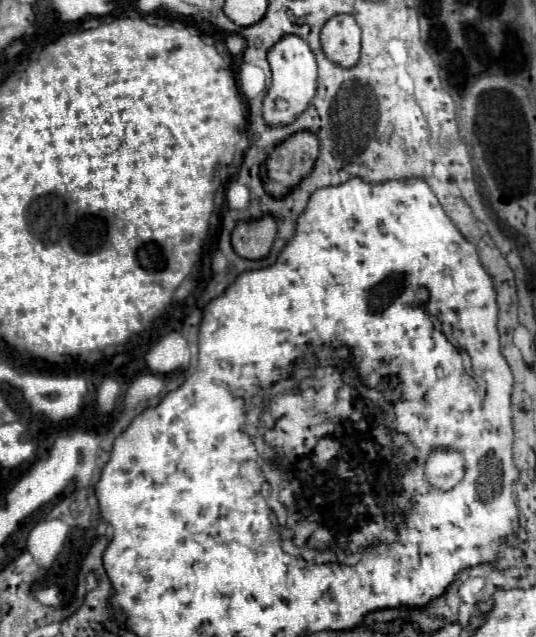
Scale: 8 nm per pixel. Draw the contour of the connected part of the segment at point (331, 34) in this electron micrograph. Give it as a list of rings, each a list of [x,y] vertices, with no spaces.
[[[339,14],[327,20],[321,30],[321,48],[331,62],[343,68],[355,66],[361,52],[361,28],[355,18]]]

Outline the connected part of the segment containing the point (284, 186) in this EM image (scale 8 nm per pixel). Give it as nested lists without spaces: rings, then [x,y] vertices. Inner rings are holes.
[[[311,132],[293,134],[277,146],[261,166],[265,192],[273,198],[287,196],[315,166],[319,140]]]

